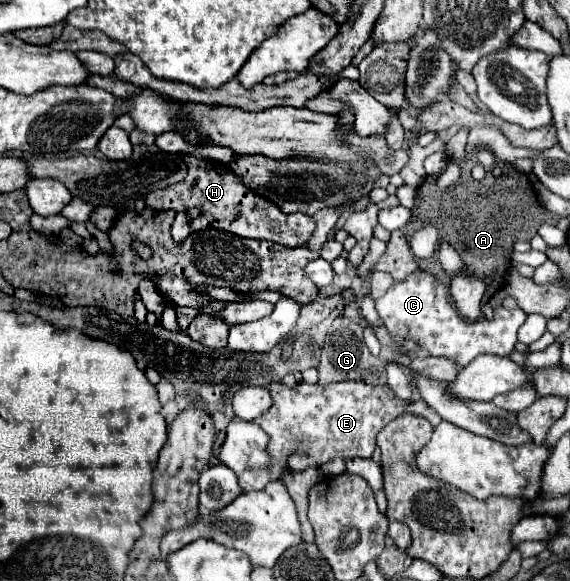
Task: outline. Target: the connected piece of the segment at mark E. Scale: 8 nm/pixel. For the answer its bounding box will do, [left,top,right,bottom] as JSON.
[238,381,408,491]

